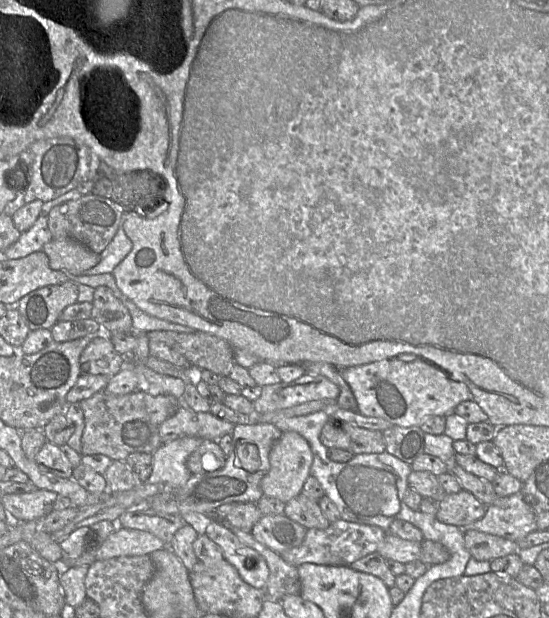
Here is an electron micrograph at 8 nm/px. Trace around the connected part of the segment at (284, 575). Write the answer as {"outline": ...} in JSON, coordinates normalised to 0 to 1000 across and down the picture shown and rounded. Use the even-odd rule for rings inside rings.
{"outline":[[[412,840],[397,841],[417,854],[446,882],[466,890],[485,908],[490,919],[490,937],[483,971],[510,974],[521,963],[546,963],[548,940],[539,916],[519,909],[510,896],[486,887],[459,867],[423,851]]]}

